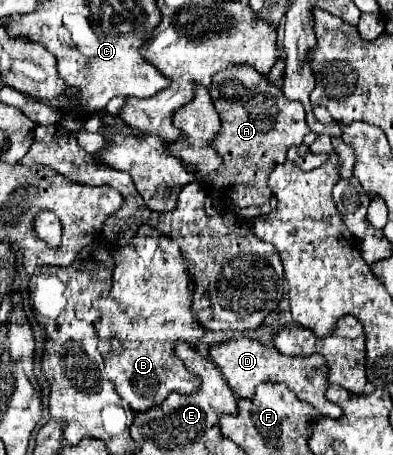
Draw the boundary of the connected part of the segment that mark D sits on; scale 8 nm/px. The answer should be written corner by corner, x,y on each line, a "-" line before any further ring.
237,337
237,339
229,339
225,343
211,345
209,357
221,367
225,381
229,383
229,387
239,397
253,397
255,387
259,383
271,379
271,381
285,383
289,389
293,389
297,393
299,399
311,403
321,415
327,415
327,417
339,417
341,415
341,409
337,409
337,405
333,405
325,399
325,389
327,389
325,375
327,375
327,371
325,371
325,361
321,355
285,357
275,347
267,347
255,339

